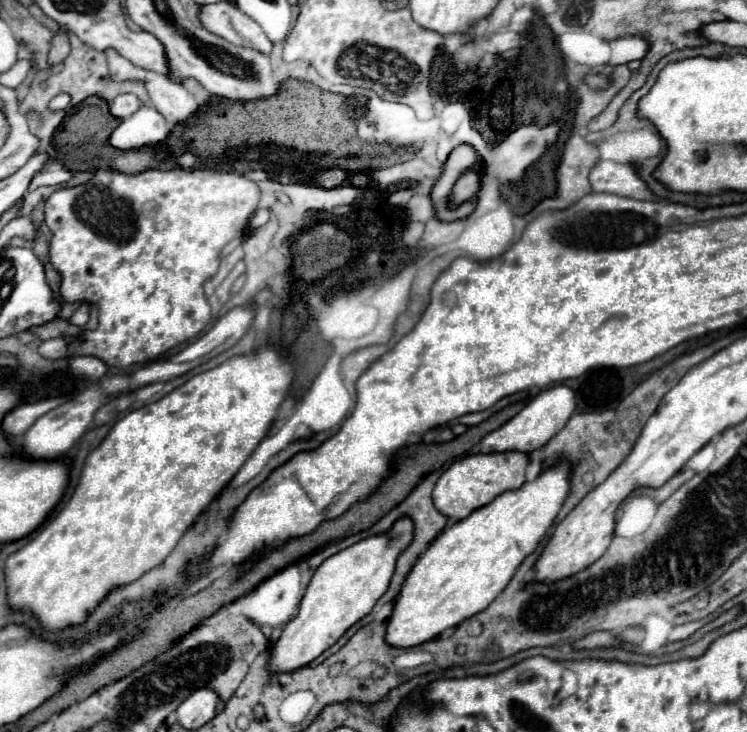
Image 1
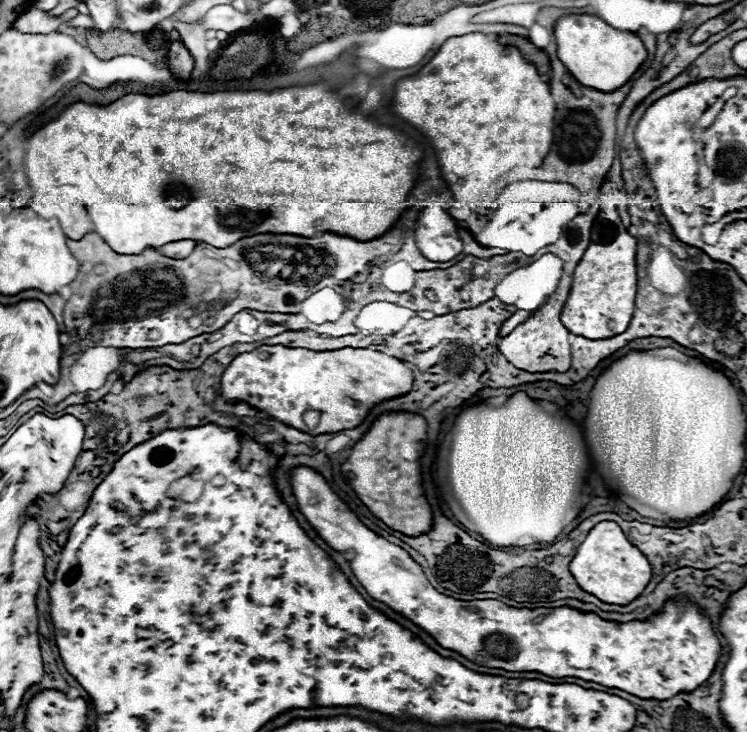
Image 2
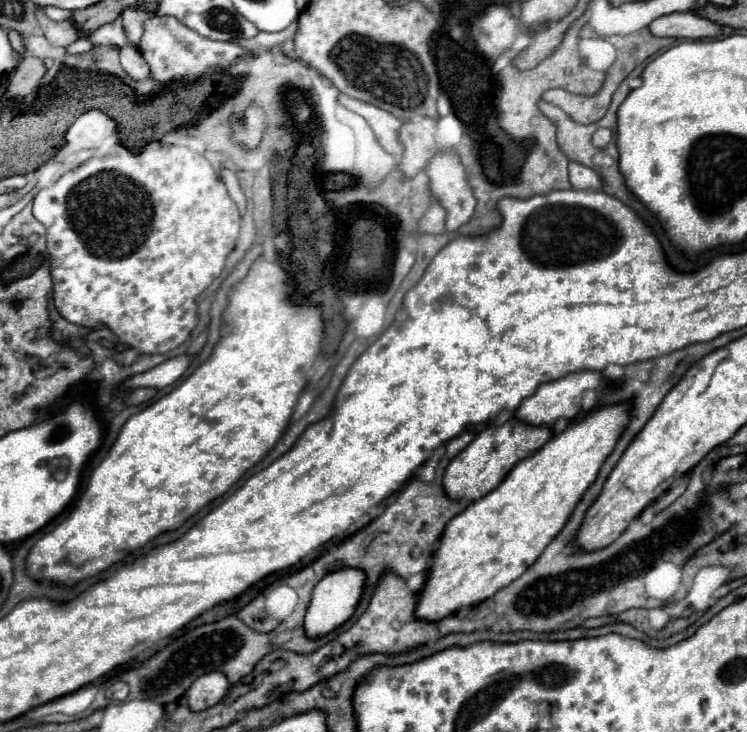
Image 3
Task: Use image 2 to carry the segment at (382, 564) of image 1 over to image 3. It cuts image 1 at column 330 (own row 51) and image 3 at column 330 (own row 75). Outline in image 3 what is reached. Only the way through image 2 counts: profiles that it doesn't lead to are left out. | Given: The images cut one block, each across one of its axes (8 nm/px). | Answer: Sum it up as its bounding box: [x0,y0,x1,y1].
[304,568,366,638]

